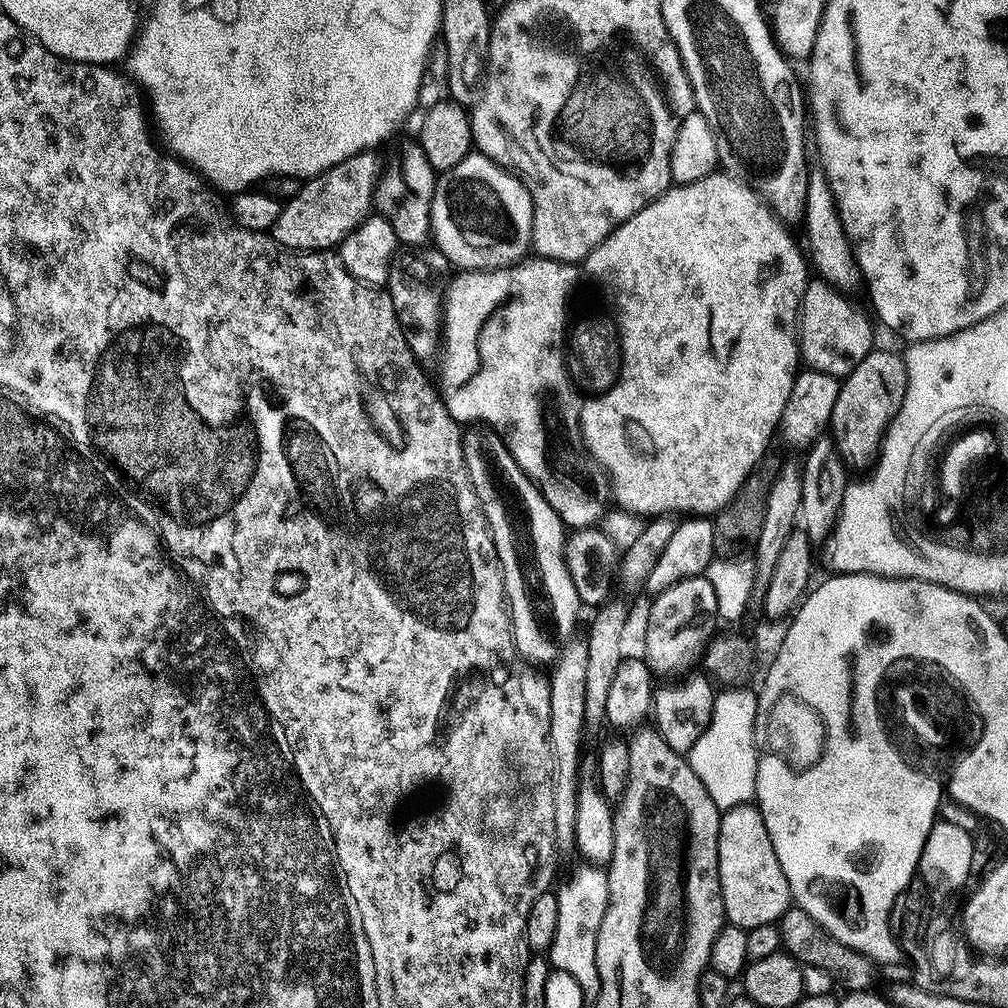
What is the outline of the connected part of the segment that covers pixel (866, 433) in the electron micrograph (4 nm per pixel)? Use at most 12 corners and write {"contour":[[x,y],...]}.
{"contour":[[877,347],[840,380],[830,421],[845,465],[880,449],[908,385]]}

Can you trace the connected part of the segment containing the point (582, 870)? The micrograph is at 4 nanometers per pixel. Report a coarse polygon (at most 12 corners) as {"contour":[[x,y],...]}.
{"contour":[[582,864],[557,889],[548,957],[591,1004],[601,989],[597,934],[608,909],[603,867]]}

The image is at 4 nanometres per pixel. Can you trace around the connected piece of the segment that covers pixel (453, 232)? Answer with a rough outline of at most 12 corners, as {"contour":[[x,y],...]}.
{"contour":[[469,154],[439,173],[431,239],[493,272],[532,248],[523,179]]}

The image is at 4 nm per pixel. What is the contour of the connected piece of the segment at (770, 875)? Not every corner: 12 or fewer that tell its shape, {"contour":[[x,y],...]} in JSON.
{"contour":[[755,803],[721,815],[728,924],[776,924],[793,903]]}

